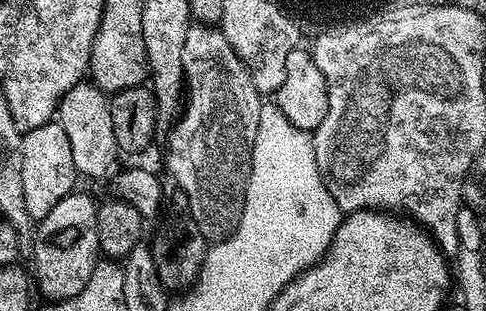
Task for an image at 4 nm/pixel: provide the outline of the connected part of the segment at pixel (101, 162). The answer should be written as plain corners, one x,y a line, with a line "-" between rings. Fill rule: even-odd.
90,80
76,83
58,101
56,121
64,128
70,159
83,179
104,177
120,158
109,106
107,95

